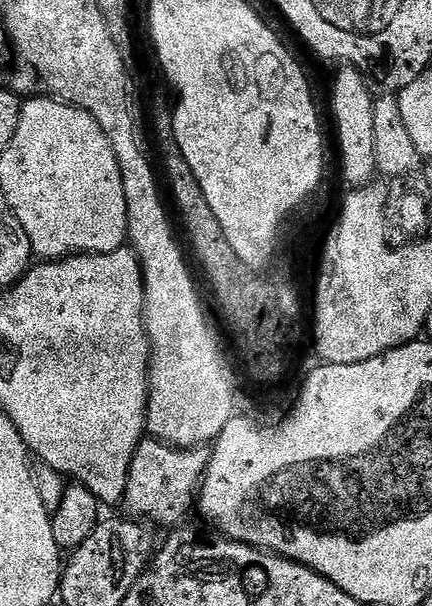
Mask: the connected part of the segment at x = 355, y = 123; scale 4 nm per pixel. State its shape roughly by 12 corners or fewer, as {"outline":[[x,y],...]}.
{"outline":[[340,68],[331,85],[339,165],[348,186],[376,176],[375,97]]}

